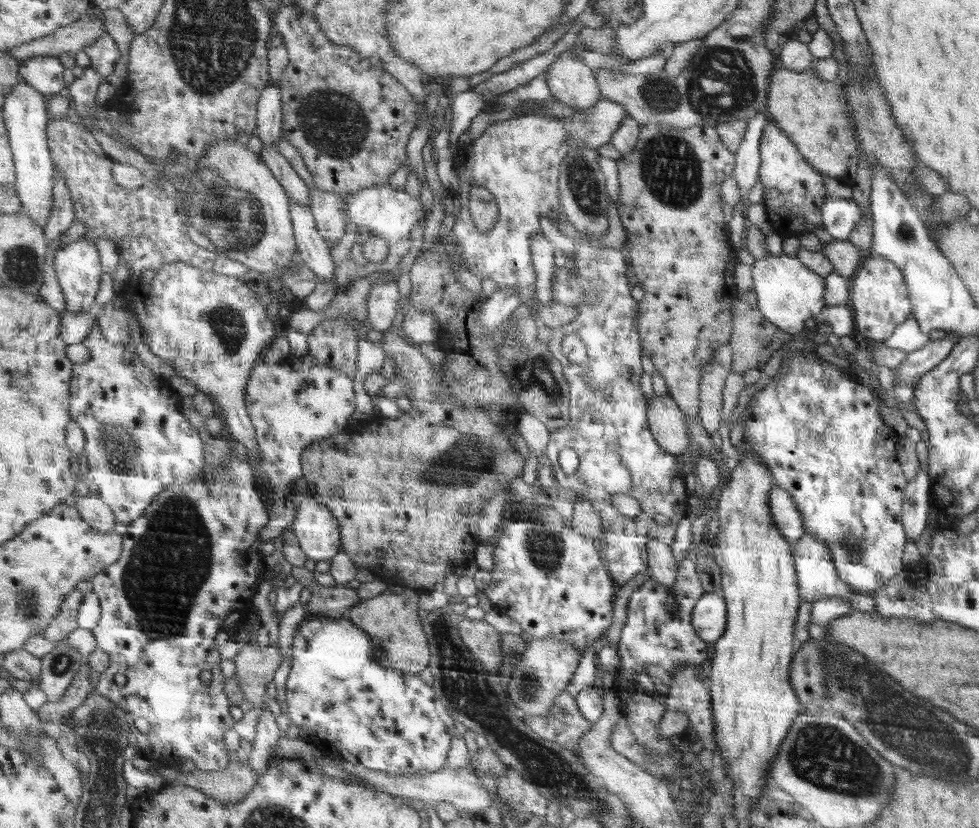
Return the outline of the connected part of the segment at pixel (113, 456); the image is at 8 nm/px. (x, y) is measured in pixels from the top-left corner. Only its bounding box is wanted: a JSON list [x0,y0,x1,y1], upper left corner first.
[71,324,207,526]

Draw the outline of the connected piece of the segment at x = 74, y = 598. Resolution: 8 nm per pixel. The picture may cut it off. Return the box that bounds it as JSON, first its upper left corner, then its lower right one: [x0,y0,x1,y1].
[45,590,87,640]

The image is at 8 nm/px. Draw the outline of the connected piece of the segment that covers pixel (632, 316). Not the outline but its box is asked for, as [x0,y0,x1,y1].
[547,238,689,586]

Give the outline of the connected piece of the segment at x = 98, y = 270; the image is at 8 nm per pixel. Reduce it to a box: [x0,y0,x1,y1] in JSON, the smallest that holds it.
[57,236,103,314]

